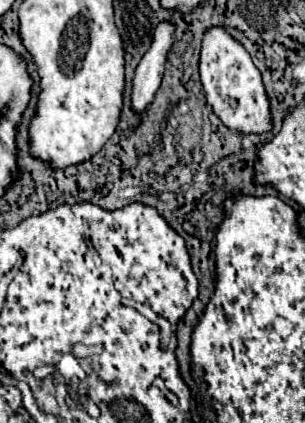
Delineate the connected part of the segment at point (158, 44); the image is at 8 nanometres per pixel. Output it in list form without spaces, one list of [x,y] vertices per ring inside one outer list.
[[[163,22],[157,26],[155,38],[143,60],[139,62],[133,78],[133,92],[131,92],[131,108],[133,112],[143,114],[155,98],[155,92],[163,78],[163,64],[165,56],[173,44],[173,26]]]

